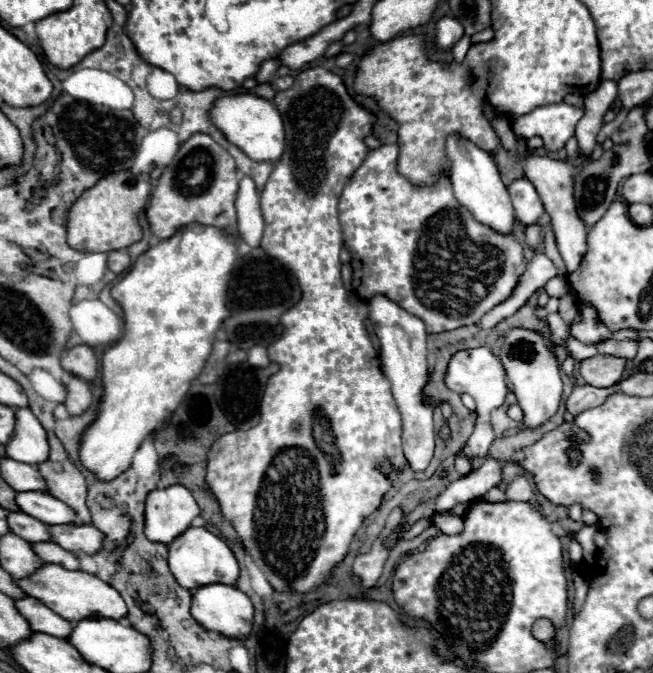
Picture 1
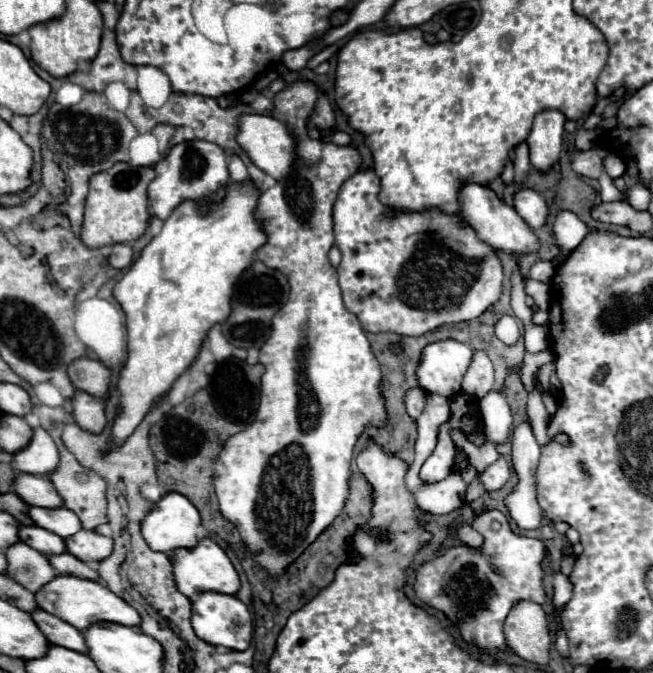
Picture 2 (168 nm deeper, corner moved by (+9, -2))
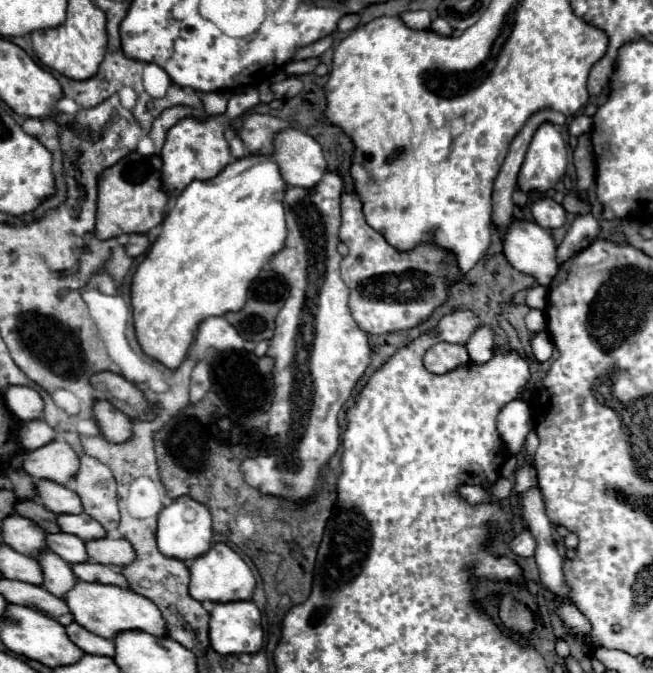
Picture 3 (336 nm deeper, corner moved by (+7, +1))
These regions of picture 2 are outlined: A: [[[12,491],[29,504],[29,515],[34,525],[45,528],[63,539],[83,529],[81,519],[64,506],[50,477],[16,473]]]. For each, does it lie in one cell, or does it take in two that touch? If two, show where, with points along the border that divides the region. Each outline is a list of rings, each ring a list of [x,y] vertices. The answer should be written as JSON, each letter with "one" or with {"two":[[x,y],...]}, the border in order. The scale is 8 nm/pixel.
{"A":{"two":[[63,506],[54,508],[30,507]]}}

